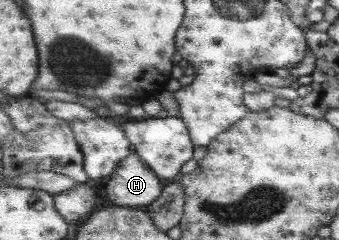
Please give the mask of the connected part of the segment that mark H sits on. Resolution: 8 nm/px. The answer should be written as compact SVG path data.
M137 153L129 155L105 185L105 202L115 206L145 208L164 193L165 183Z

